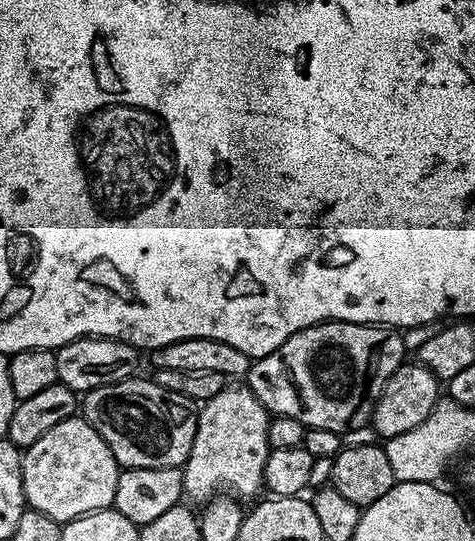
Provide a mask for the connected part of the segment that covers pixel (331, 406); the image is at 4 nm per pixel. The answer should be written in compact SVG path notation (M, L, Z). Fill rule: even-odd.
M330 321L303 329L279 349L267 353L249 364L247 386L273 415L295 417L306 429L331 429L338 433L366 426L373 417L373 405L381 396L387 381L407 359L407 348L400 330L372 323L343 323Z

